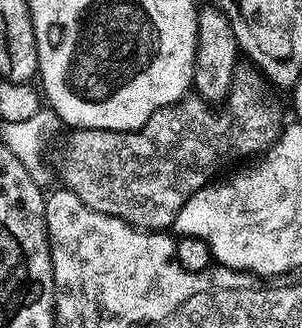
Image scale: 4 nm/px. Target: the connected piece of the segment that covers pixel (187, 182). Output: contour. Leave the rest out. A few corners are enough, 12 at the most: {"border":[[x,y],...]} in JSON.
{"border":[[238,70],[137,131],[70,130],[62,184],[143,231],[224,163],[282,133],[280,101]]}

